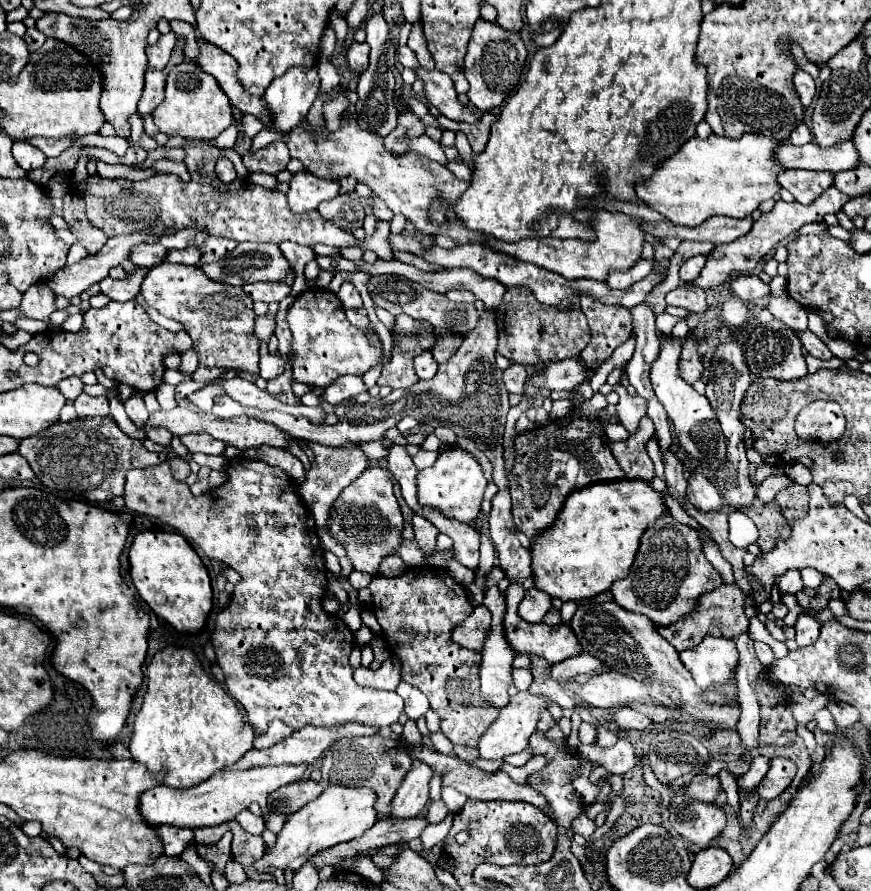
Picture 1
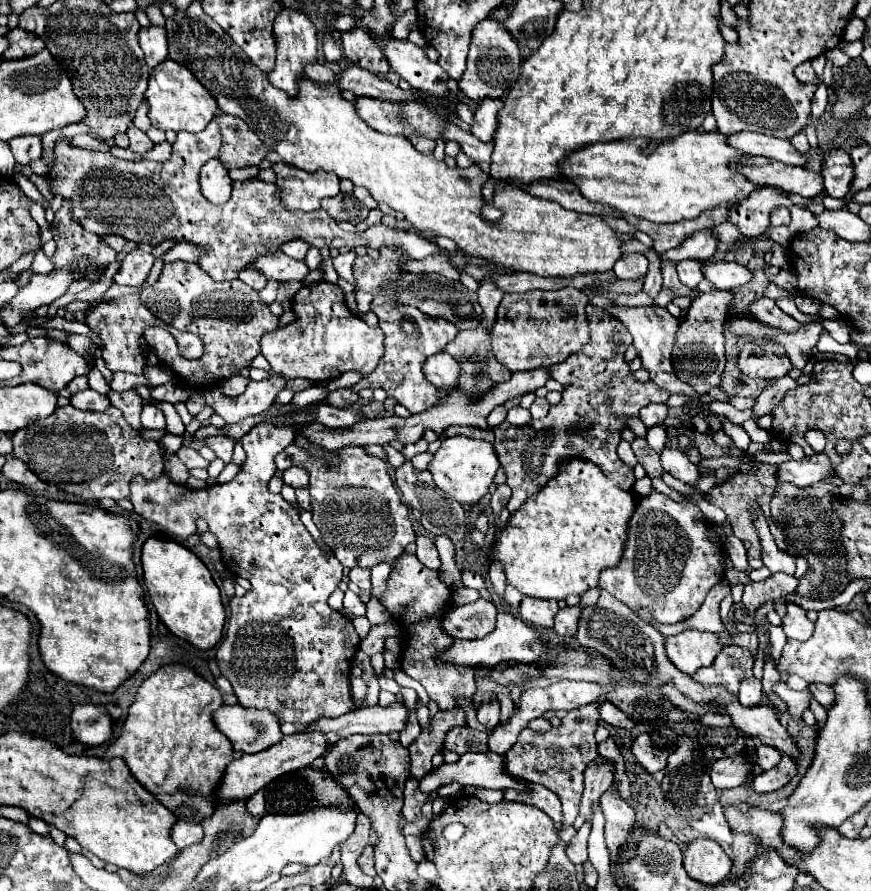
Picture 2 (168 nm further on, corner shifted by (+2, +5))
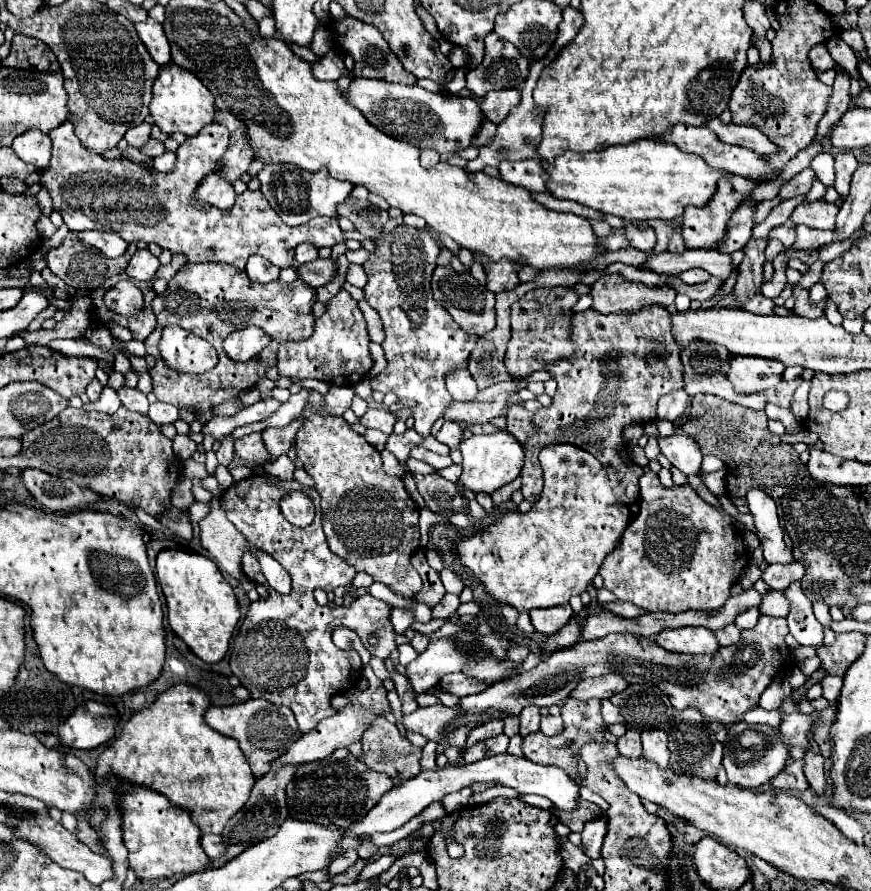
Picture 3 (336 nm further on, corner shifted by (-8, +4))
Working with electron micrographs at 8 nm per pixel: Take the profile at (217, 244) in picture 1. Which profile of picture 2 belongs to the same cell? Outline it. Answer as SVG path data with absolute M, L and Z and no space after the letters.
M179 242L177 246L173 246L167 254L165 254L165 262L173 262L173 260L185 260L185 262L197 262L197 258L201 258L201 254L205 254L205 250L201 250L201 246L193 246L191 242Z

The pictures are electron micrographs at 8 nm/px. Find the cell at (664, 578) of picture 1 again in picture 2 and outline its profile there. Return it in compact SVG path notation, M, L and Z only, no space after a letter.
M653 490L649 496L641 498L633 518L629 520L629 542L621 564L617 568L603 570L599 576L599 586L631 610L647 608L659 624L677 624L693 616L703 604L707 592L725 578L725 568L719 562L721 554L723 550L715 548L707 536L707 522L699 506L695 506L693 502L679 504Z

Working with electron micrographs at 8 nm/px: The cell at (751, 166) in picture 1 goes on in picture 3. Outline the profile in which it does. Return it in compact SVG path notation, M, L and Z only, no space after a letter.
M653 139L633 141L629 145L611 145L591 153L563 153L553 165L539 161L549 173L547 191L557 199L571 199L601 213L625 219L675 219L683 215L687 205L703 207L717 191L717 181L725 171L709 167L701 157L679 151L671 143Z

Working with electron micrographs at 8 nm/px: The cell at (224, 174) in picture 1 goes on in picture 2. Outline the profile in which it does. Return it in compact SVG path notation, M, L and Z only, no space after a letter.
M219 158L209 160L201 168L201 192L213 204L225 204L231 196L231 178L229 170Z

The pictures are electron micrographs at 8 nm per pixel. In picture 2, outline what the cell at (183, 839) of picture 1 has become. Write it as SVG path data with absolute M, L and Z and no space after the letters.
M177 820L171 830L169 830L171 840L175 842L177 850L183 850L195 842L199 842L203 838L203 828L195 822L187 822L187 820Z

